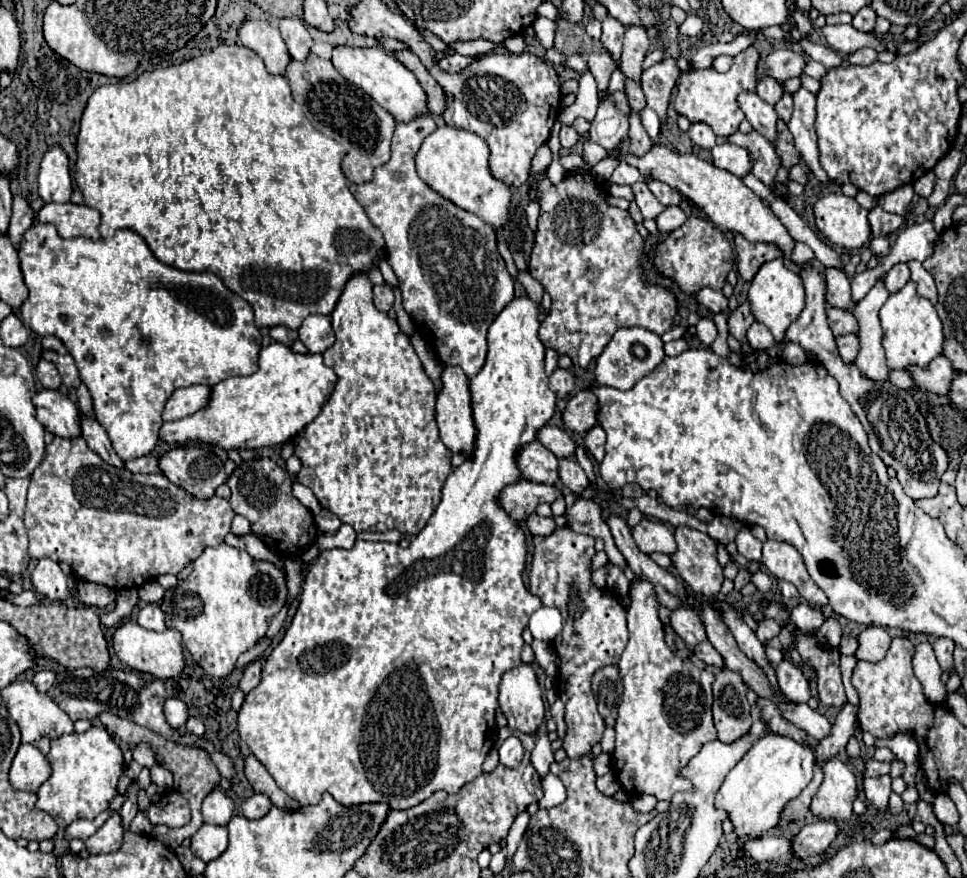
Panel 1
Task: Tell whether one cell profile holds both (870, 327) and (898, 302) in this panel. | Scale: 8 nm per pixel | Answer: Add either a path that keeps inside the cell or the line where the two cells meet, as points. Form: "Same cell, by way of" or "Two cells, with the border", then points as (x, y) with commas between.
Two cells, with the border (890, 294), (879, 311), (883, 332), (882, 344), (885, 348), (886, 362), (890, 370)

